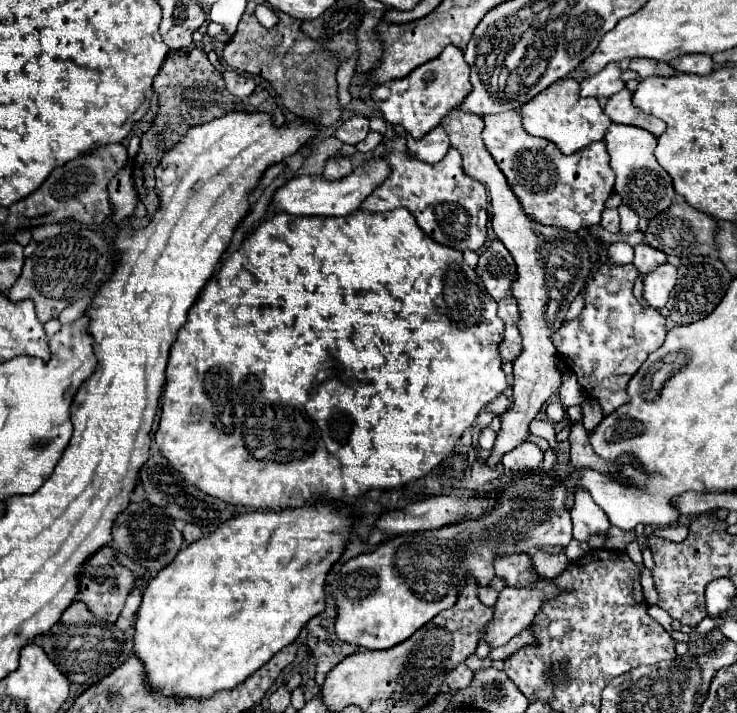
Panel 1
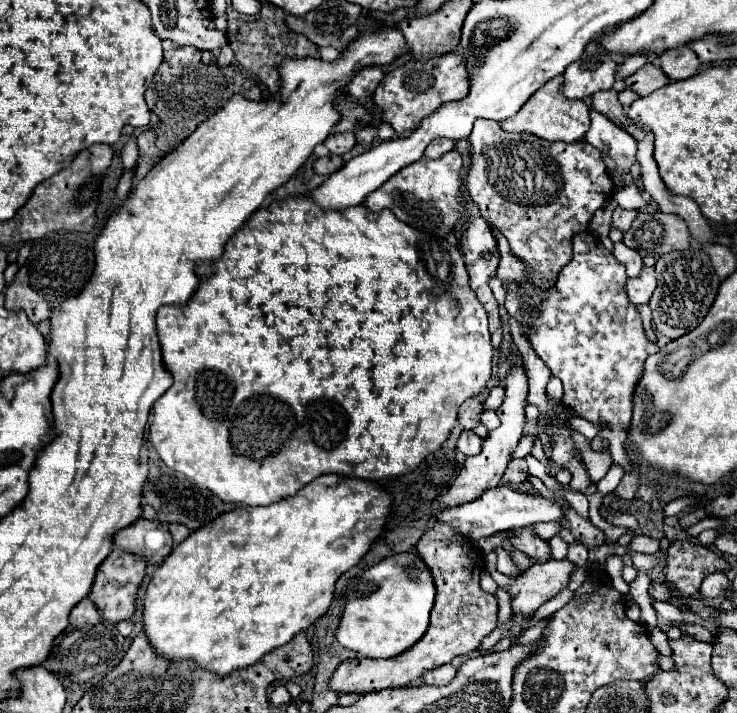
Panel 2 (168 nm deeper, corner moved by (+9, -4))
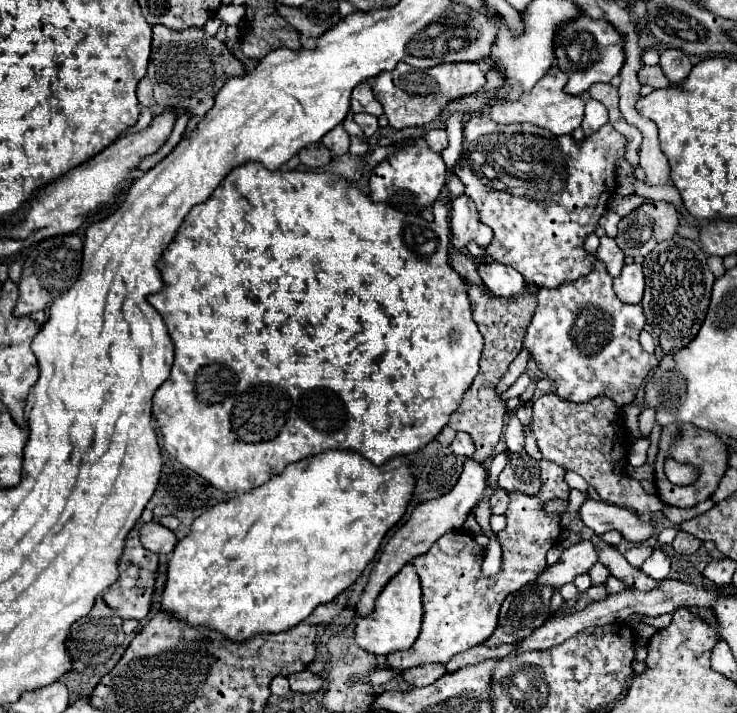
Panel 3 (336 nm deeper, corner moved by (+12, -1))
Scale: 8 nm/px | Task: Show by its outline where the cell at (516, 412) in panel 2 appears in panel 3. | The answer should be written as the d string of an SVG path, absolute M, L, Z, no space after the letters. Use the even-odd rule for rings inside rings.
M466 459L464 471L462 471L458 483L454 485L454 489L452 489L448 495L442 495L442 497L438 497L438 499L432 499L432 501L426 501L426 503L418 505L418 507L414 509L414 513L410 515L410 519L406 521L406 525L402 525L402 527L390 537L390 541L386 543L386 547L384 547L384 551L382 551L382 555L380 555L380 559L378 559L378 563L376 563L372 575L370 575L370 581L368 581L368 585L366 585L366 589L362 591L358 603L354 605L356 617L366 617L366 615L372 613L376 597L378 597L380 591L386 587L386 583L402 569L402 565L406 565L406 563L410 563L414 557L426 553L426 551L432 547L432 543L434 543L436 539L440 539L444 533L448 533L448 531L452 531L452 529L460 529L460 527L464 525L468 513L470 513L470 511L474 509L474 505L484 497L484 489L486 489L486 469L484 469L484 465L478 465L476 461Z

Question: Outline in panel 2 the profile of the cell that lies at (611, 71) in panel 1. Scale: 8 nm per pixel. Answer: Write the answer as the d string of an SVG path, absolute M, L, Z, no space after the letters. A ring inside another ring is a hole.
M597 42L587 44L583 56L569 64L563 72L565 86L563 94L567 98L589 98L595 92L609 90L615 82L615 68L613 56L605 52Z

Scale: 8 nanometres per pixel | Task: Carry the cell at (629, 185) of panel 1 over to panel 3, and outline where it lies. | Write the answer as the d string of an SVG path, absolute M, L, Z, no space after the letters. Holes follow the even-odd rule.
M588 99L586 101L586 111L584 111L584 119L582 119L582 131L584 135L592 135L596 133L602 125L608 123L608 111L604 109L604 105L596 99Z

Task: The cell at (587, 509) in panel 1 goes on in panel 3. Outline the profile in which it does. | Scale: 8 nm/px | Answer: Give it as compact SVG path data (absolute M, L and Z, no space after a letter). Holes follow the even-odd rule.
M556 393L538 397L534 403L534 415L530 431L536 437L536 443L542 458L562 465L568 471L576 471L592 486L604 502L611 502L620 507L630 507L636 513L658 513L664 503L654 493L646 493L640 481L632 479L626 473L626 455L630 447L628 429L624 421L614 413L618 405L608 397L598 397L586 403L570 403Z

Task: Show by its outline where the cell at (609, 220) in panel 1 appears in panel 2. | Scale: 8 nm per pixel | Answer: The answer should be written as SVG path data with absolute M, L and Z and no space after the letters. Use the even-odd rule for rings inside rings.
M615 208L613 220L611 220L611 228L617 228L621 232L627 232L631 228L631 222L633 222L635 216L637 216L637 210L621 210L621 208Z

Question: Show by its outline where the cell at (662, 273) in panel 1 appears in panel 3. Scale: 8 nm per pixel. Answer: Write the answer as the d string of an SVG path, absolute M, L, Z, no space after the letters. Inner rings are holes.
M638 263L624 265L620 277L614 279L614 293L626 303L640 303L644 293L644 275Z

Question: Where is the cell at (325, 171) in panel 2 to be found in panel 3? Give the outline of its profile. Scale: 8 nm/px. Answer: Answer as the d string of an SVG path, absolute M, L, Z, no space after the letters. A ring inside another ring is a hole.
M312 143L312 145L304 147L304 149L300 149L298 159L300 159L302 165L306 165L310 169L320 169L332 159L332 153L322 143Z

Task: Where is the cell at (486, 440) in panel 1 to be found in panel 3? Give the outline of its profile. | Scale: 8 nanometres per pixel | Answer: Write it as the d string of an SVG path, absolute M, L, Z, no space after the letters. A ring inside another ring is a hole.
M456 433L456 437L454 437L454 441L450 443L450 447L452 447L454 453L464 455L464 457L470 457L470 455L474 453L474 449L476 449L472 437L466 435L466 433Z

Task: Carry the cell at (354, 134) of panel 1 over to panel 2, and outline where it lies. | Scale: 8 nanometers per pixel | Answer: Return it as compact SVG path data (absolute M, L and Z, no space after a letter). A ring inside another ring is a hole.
M343 132L343 134L331 134L325 142L323 142L333 154L341 156L345 152L349 152L355 146L355 134L353 132Z

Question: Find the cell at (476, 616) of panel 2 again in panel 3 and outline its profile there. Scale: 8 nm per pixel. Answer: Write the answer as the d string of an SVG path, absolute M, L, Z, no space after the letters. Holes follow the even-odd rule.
M540 461L540 477L542 491L536 497L528 497L522 493L510 495L510 505L506 511L506 527L498 533L498 541L502 545L502 569L498 575L486 577L482 575L482 559L484 547L474 541L474 537L466 531L450 531L442 535L428 553L416 557L412 565L422 581L422 627L416 643L400 653L388 655L388 667L396 673L426 665L438 663L446 665L456 653L462 653L470 647L482 645L498 625L498 613L502 601L512 593L524 587L528 581L534 581L546 567L546 553L560 541L562 525L560 515L544 513L544 501L550 499L568 499L570 487L564 481L564 467L552 461Z

